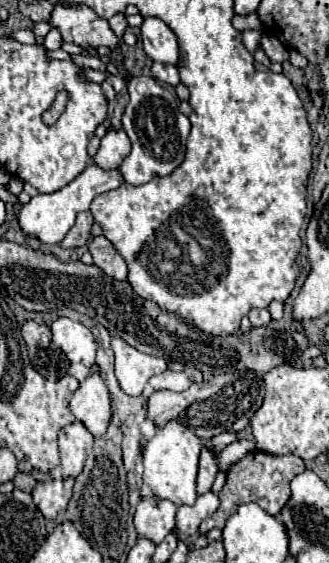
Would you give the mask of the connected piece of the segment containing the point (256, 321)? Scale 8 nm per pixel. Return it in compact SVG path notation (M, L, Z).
M251 310L249 320L253 328L259 328L259 326L267 326L271 322L271 316L269 316L269 310Z

